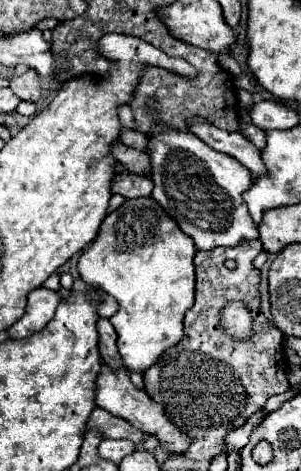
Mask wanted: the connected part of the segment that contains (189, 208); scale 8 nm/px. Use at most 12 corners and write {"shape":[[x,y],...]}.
{"shape":[[149,137],[151,197],[197,249],[257,239],[237,159]]}

